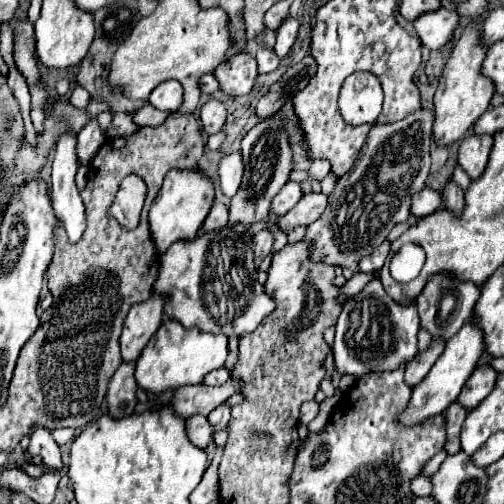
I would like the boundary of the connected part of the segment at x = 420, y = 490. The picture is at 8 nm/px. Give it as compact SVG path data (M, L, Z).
M418 476L412 480L414 496L430 496L432 494L432 480L430 476Z

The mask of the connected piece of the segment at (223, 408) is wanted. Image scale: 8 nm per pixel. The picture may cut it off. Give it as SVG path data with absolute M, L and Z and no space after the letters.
M222 402L218 408L214 408L210 414L208 414L208 420L210 424L214 424L214 428L222 428L226 426L226 422L230 420L230 412L232 412L232 406L228 402Z

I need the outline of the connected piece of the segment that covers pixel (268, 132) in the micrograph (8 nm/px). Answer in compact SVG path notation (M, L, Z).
M280 112L268 116L266 120L260 120L242 138L242 160L244 160L244 180L242 180L242 188L236 192L230 204L230 224L244 222L252 226L258 220L268 218L272 198L288 182L290 172L294 168L290 138L284 120L280 118Z

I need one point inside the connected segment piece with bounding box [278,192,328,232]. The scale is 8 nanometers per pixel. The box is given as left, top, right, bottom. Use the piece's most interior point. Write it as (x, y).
(312, 205)

